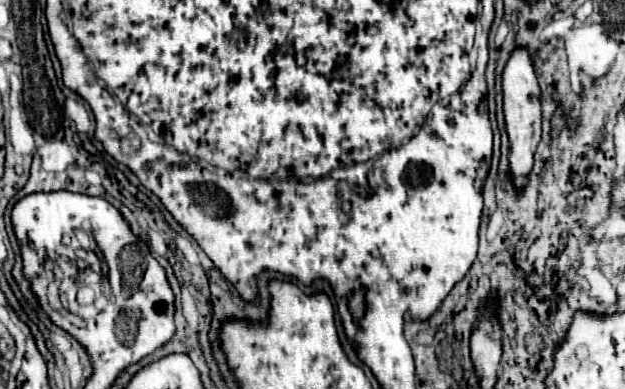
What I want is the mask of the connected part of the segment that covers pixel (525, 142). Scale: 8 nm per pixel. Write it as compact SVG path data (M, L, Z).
M516 46L510 54L510 60L502 74L502 92L504 92L504 116L506 116L506 130L510 136L510 170L514 176L514 184L522 188L528 180L528 174L532 170L532 158L536 152L536 146L540 142L540 86L534 74L532 56L526 46Z

